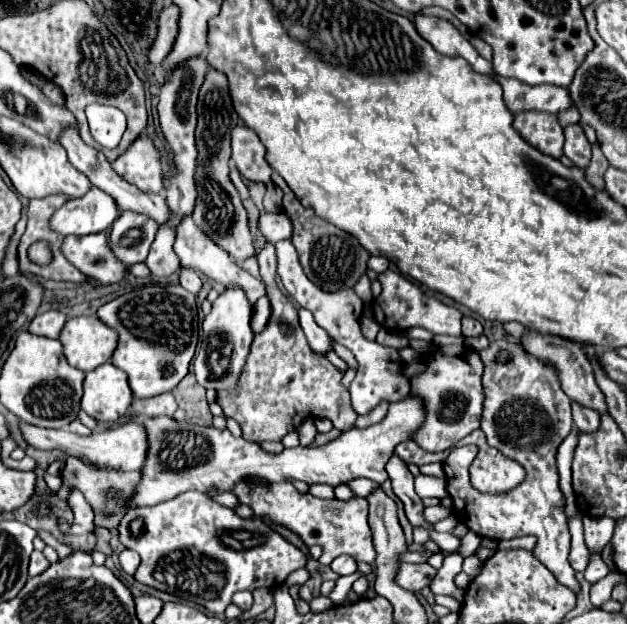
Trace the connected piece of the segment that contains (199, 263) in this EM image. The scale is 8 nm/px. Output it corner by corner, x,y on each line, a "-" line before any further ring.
184,216
180,218
180,222
176,224
176,242
174,242
174,252
178,254
180,262
188,268
196,268
198,272
202,272
208,280
214,280
222,286
232,286
232,284
238,284
242,286
242,290
246,292
248,300
254,304
260,296
266,294
264,290
264,282
250,276
246,270
240,270
228,256
228,252
224,252
220,246
216,246
204,232
200,232
200,228
192,222
190,216

